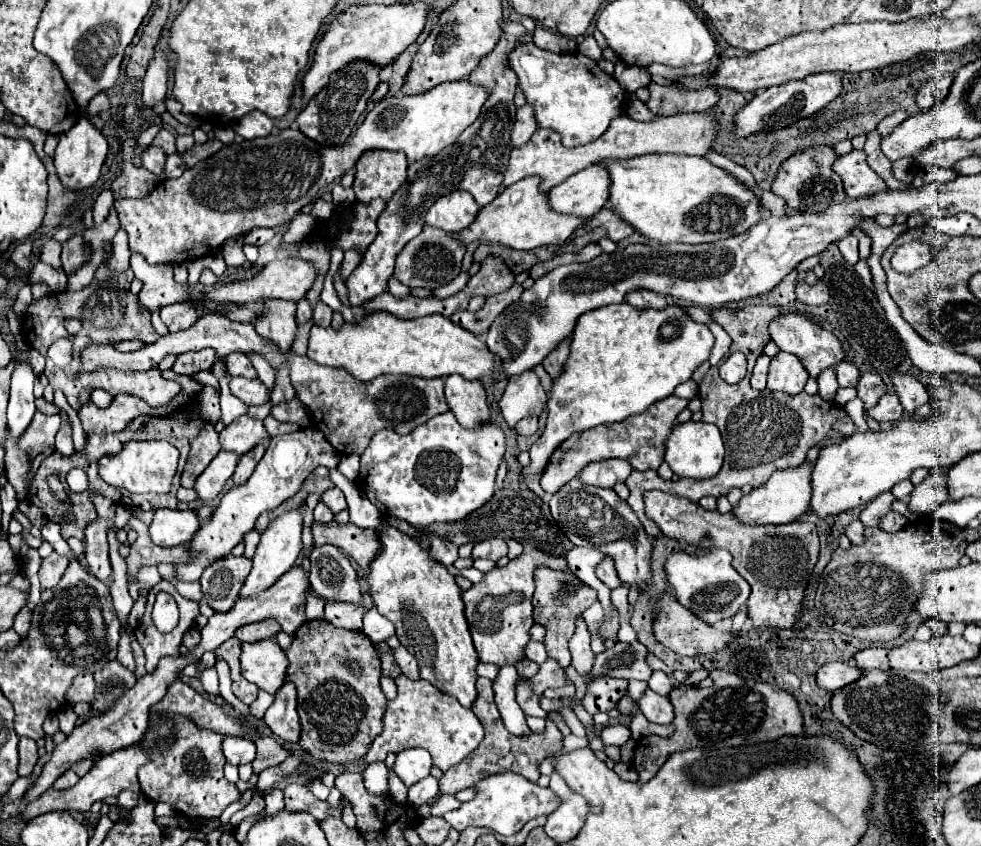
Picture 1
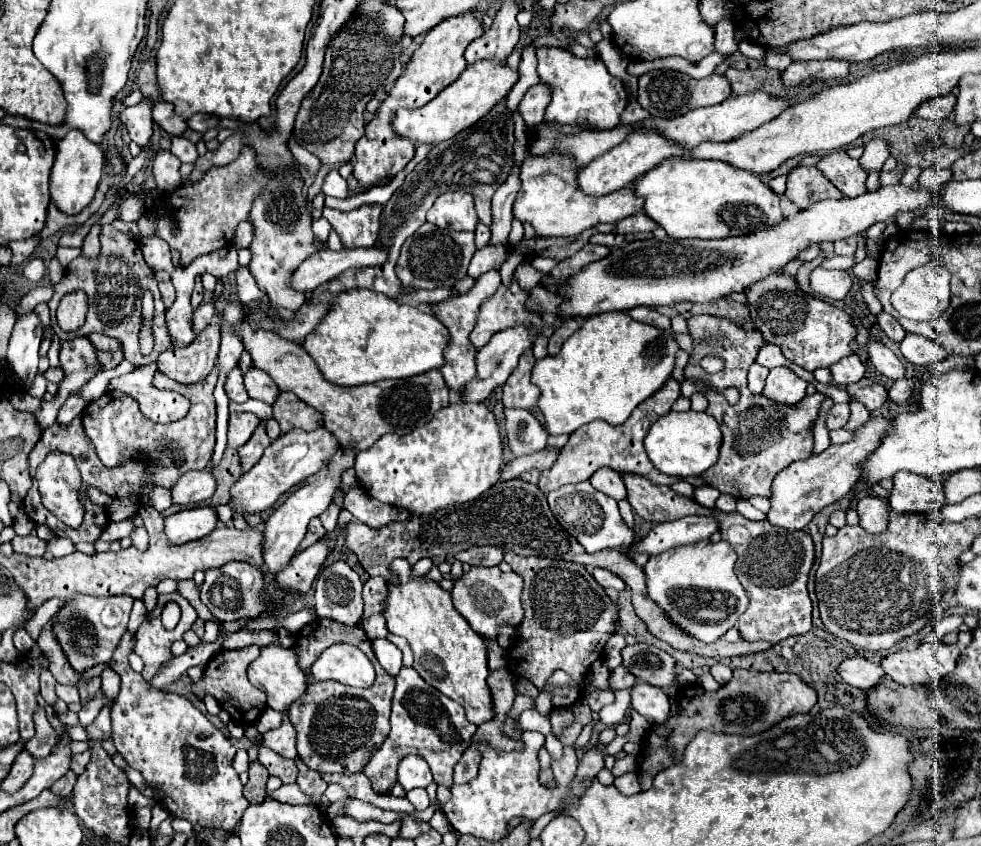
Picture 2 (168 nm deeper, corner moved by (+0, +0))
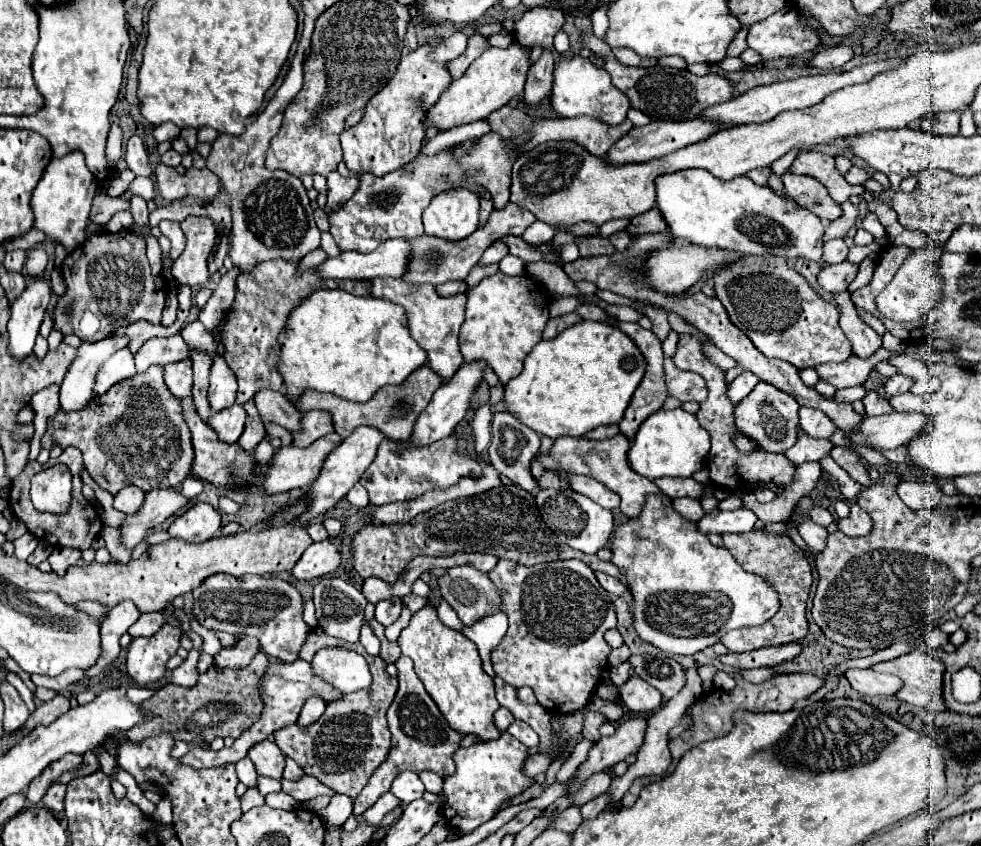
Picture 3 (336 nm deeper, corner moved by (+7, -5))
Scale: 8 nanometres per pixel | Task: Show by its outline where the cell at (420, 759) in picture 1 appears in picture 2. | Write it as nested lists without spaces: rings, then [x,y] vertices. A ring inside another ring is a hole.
[[[407,755],[399,763],[397,779],[405,791],[411,791],[415,787],[429,787],[429,783],[433,781],[433,775],[429,771],[427,761],[423,761],[417,755]]]

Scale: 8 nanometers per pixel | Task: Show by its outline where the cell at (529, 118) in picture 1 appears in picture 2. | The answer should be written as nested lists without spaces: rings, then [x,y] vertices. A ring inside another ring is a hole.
[[[543,83],[533,85],[525,93],[523,101],[517,107],[517,113],[523,117],[527,129],[533,129],[543,123],[543,113],[545,113],[545,107],[549,101],[551,101],[551,93],[549,93],[549,87]]]

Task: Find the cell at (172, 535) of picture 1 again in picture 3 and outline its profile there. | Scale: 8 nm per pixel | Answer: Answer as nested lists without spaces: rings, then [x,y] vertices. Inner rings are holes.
[[[196,502],[170,524],[168,534],[184,542],[206,542],[216,536],[220,528],[220,512],[206,502]]]

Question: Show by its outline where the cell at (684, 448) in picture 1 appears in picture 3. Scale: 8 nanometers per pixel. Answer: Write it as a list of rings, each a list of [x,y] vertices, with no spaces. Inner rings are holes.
[[[662,408],[640,424],[636,436],[630,440],[626,458],[630,468],[636,474],[646,476],[648,480],[656,480],[662,476],[686,478],[698,472],[700,468],[704,468],[708,452],[710,452],[710,436],[698,424],[694,414],[688,414],[682,408],[676,408],[676,410]]]

